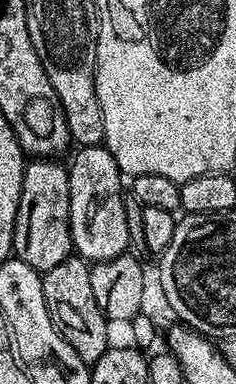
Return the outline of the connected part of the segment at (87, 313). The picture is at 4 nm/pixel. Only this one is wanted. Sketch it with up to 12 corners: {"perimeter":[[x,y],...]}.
{"perimeter":[[78,256],[43,274],[45,308],[88,364],[109,348],[109,323]]}

